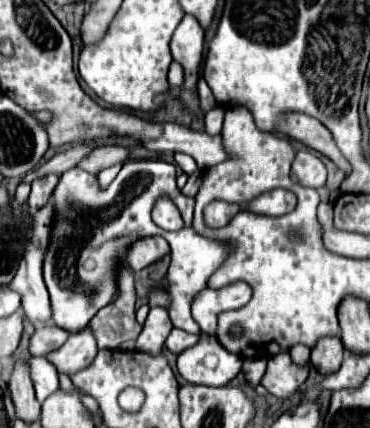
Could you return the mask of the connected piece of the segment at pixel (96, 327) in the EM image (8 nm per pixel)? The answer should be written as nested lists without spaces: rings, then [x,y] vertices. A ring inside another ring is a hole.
[[[121,269],[117,299],[91,319],[91,327],[101,349],[117,349],[121,343],[139,337],[141,325],[135,319],[135,287],[131,269]]]

